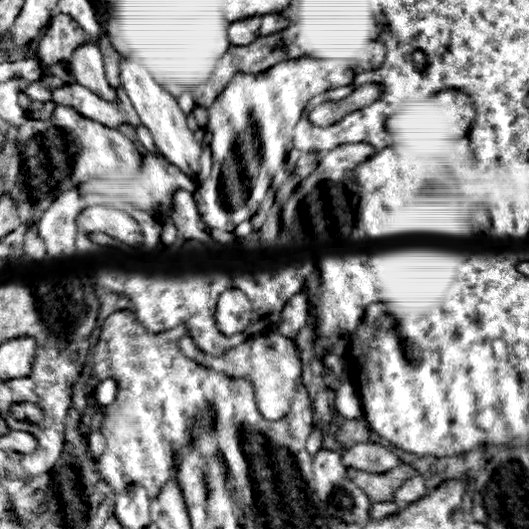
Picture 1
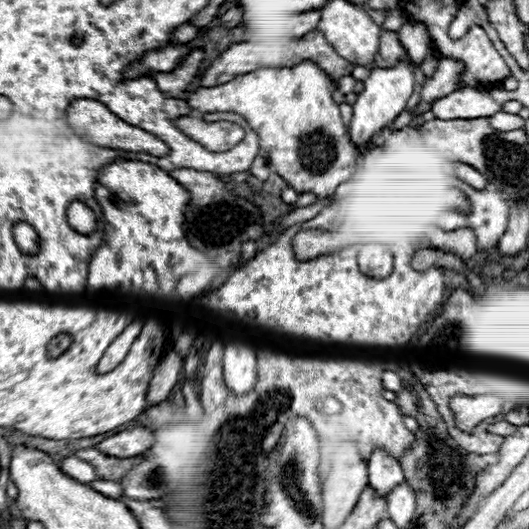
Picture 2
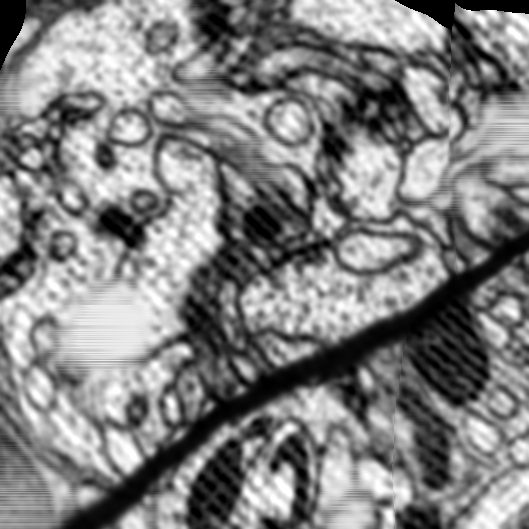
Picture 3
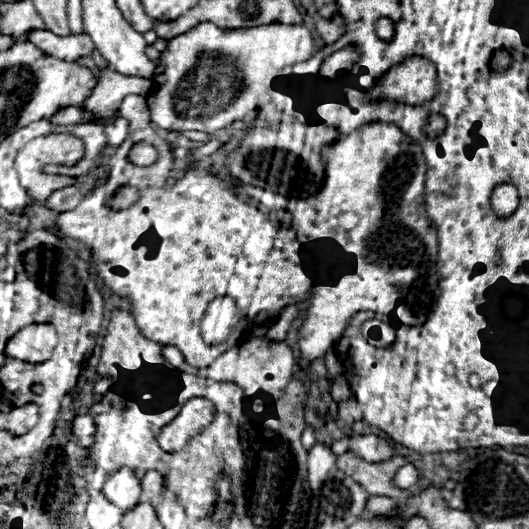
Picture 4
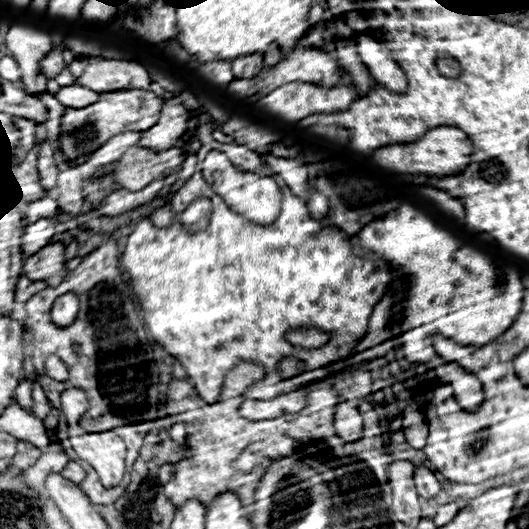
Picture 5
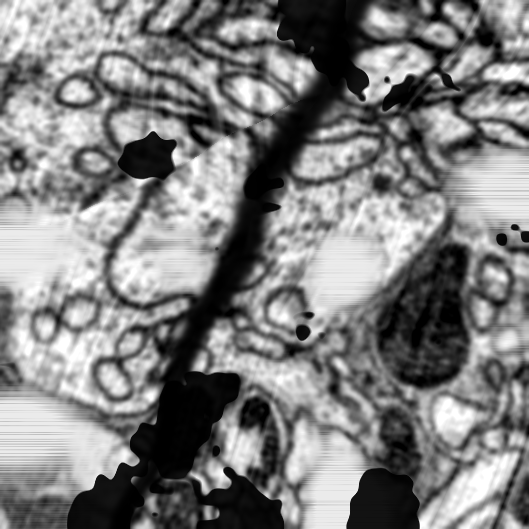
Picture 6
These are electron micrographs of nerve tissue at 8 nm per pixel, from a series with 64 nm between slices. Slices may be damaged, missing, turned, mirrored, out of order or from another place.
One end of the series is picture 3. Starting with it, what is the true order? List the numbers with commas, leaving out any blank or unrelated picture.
3, 6, 5, 2, 1, 4

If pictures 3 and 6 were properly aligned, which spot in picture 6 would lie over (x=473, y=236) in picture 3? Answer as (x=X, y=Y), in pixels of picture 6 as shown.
(x=432, y=162)

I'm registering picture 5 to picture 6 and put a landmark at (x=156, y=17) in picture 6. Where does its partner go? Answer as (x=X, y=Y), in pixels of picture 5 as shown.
(x=402, y=76)

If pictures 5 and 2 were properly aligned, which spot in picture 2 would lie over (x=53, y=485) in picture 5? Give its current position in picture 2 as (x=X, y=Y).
(x=528, y=439)

